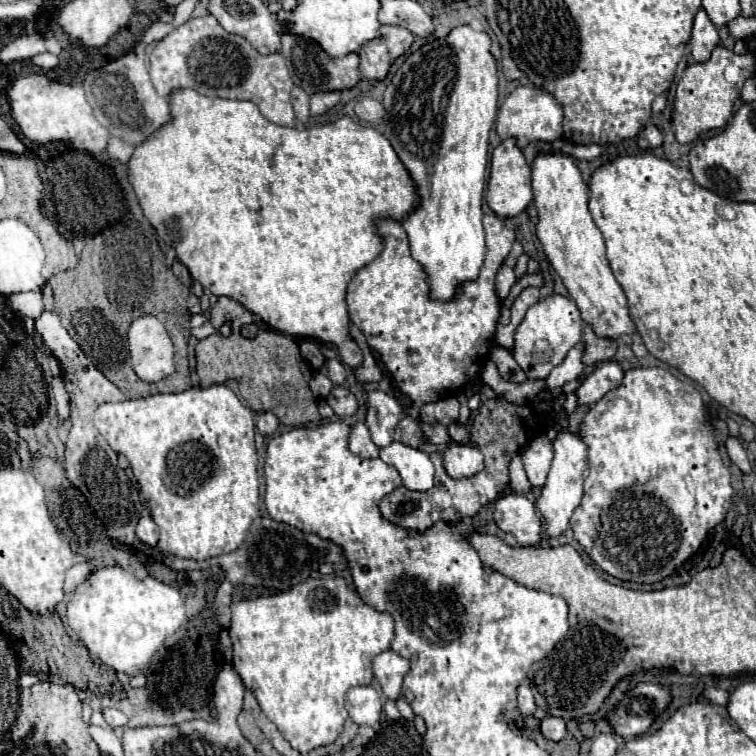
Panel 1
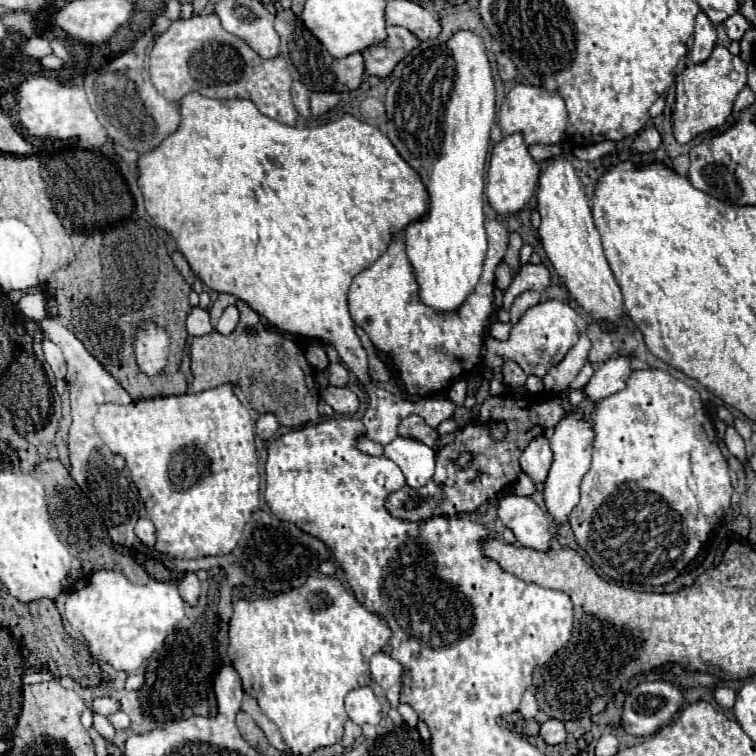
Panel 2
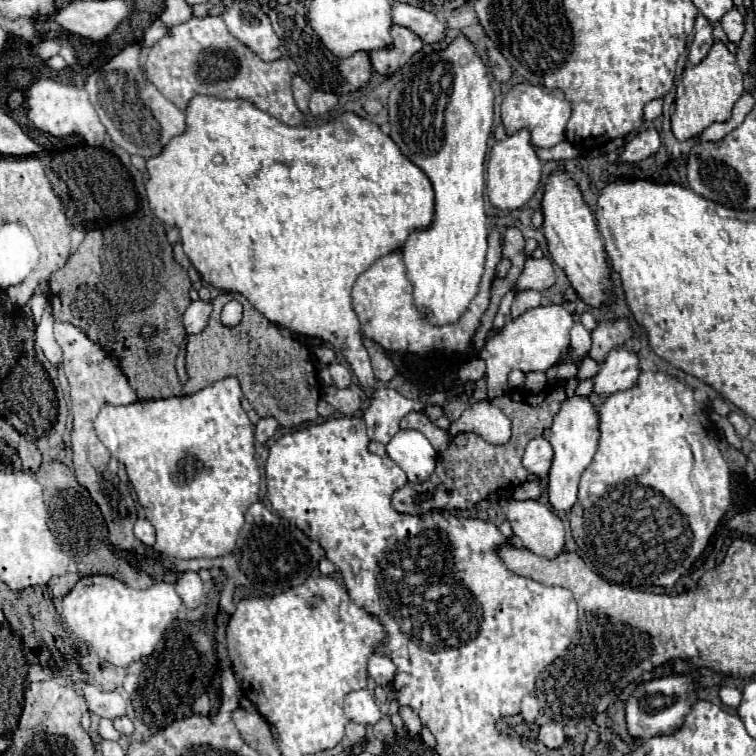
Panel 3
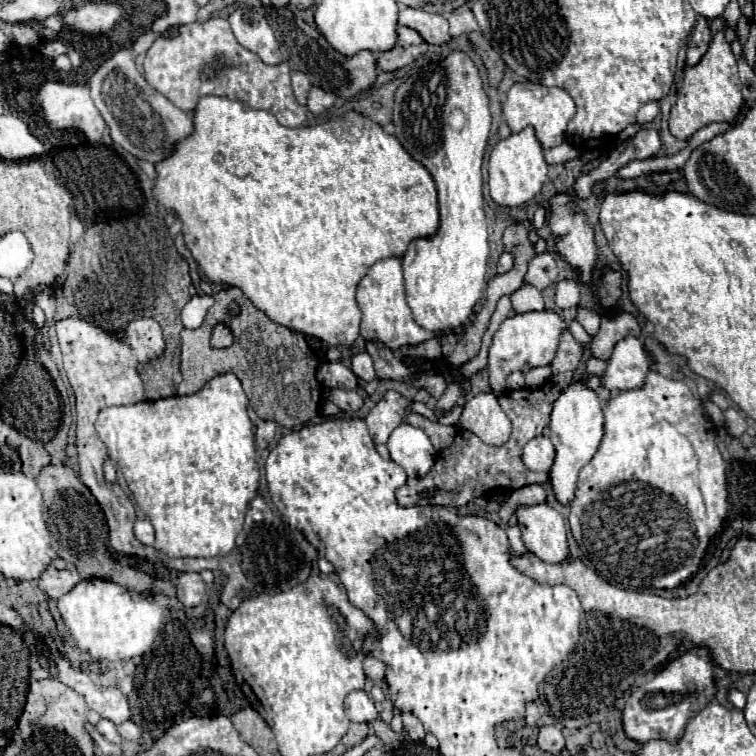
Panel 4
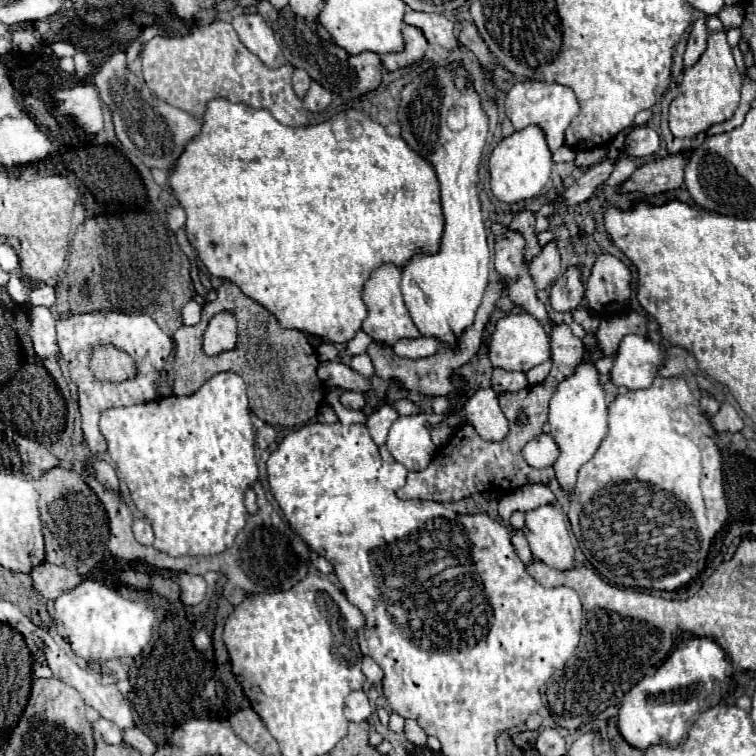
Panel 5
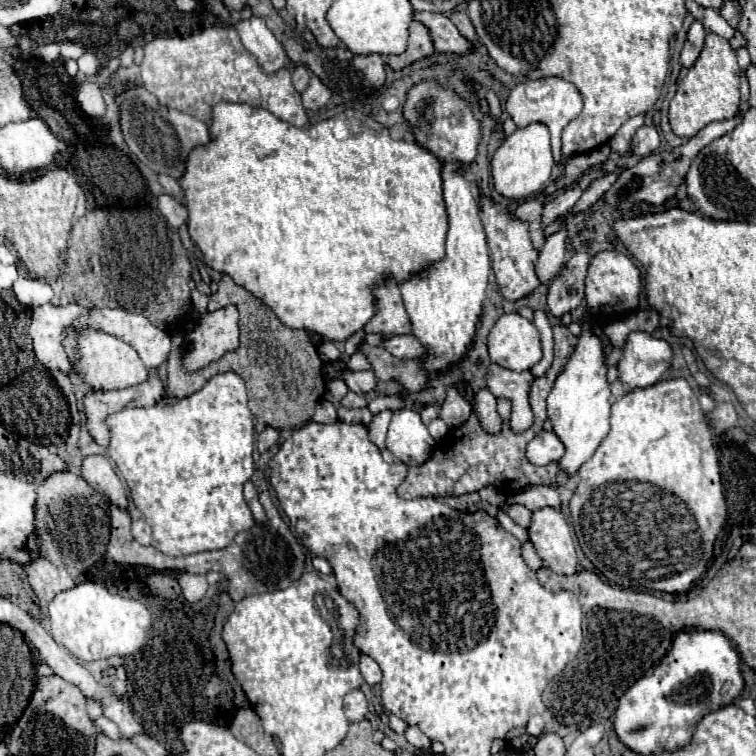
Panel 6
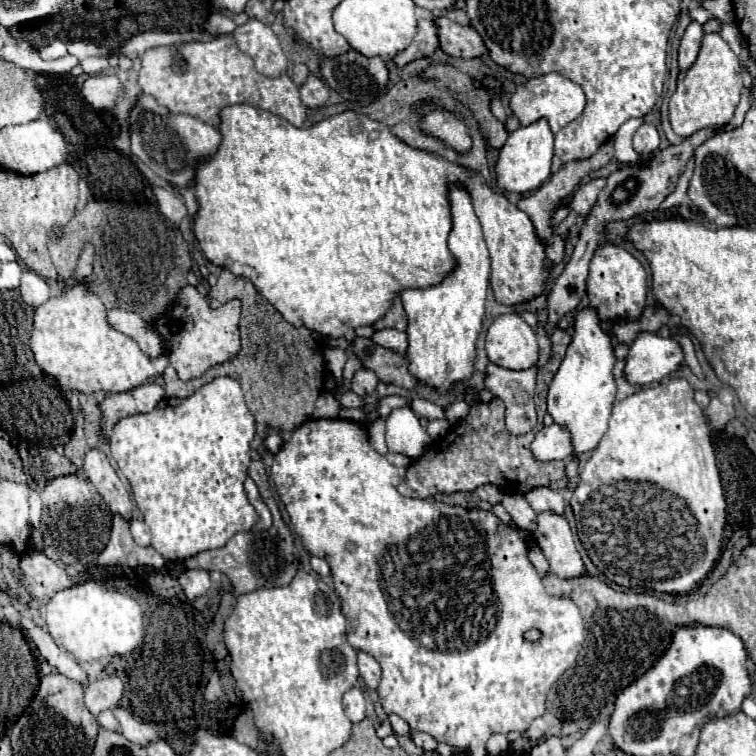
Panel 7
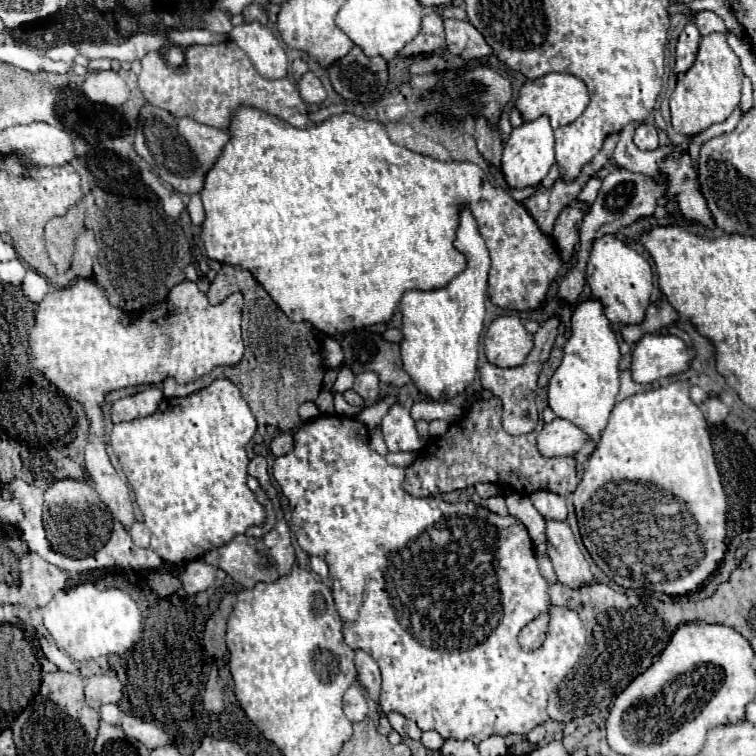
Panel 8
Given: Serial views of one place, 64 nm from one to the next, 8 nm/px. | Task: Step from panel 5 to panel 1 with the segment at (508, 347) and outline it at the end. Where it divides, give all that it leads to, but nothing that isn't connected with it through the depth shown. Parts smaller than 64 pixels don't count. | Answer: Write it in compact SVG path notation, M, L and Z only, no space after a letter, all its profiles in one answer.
M552 294L542 298L534 306L528 308L524 320L514 332L514 348L510 354L526 372L528 378L546 378L554 366L558 366L570 348L574 348L582 340L580 312L570 298L562 298L560 294Z

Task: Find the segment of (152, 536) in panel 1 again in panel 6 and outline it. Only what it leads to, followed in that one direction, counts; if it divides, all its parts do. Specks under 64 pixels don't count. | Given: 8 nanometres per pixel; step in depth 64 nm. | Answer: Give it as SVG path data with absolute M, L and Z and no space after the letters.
M134 520L134 522L132 522L132 536L134 536L134 540L136 540L138 544L150 546L150 542L152 542L152 530L150 530L150 526L146 524L146 520Z

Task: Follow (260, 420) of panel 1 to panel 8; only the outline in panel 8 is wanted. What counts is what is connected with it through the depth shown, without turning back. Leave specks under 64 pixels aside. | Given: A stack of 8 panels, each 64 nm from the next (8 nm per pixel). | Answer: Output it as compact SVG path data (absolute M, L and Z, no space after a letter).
M284 432L284 434L276 436L276 438L272 440L272 444L270 444L270 450L272 450L274 456L284 456L284 454L288 454L292 448L294 448L294 434L292 434L292 432Z

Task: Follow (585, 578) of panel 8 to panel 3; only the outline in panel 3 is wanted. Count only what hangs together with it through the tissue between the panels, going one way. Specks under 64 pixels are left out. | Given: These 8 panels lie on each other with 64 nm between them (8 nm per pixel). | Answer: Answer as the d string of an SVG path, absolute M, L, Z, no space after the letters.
M510 500L506 518L530 552L552 560L564 550L564 524L550 506L536 500Z

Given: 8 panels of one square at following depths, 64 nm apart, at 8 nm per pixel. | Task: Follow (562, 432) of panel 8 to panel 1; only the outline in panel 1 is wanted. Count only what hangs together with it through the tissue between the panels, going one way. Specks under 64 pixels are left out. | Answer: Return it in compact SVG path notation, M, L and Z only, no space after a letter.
M546 434L534 436L522 452L522 464L532 486L542 486L552 464L552 442Z

